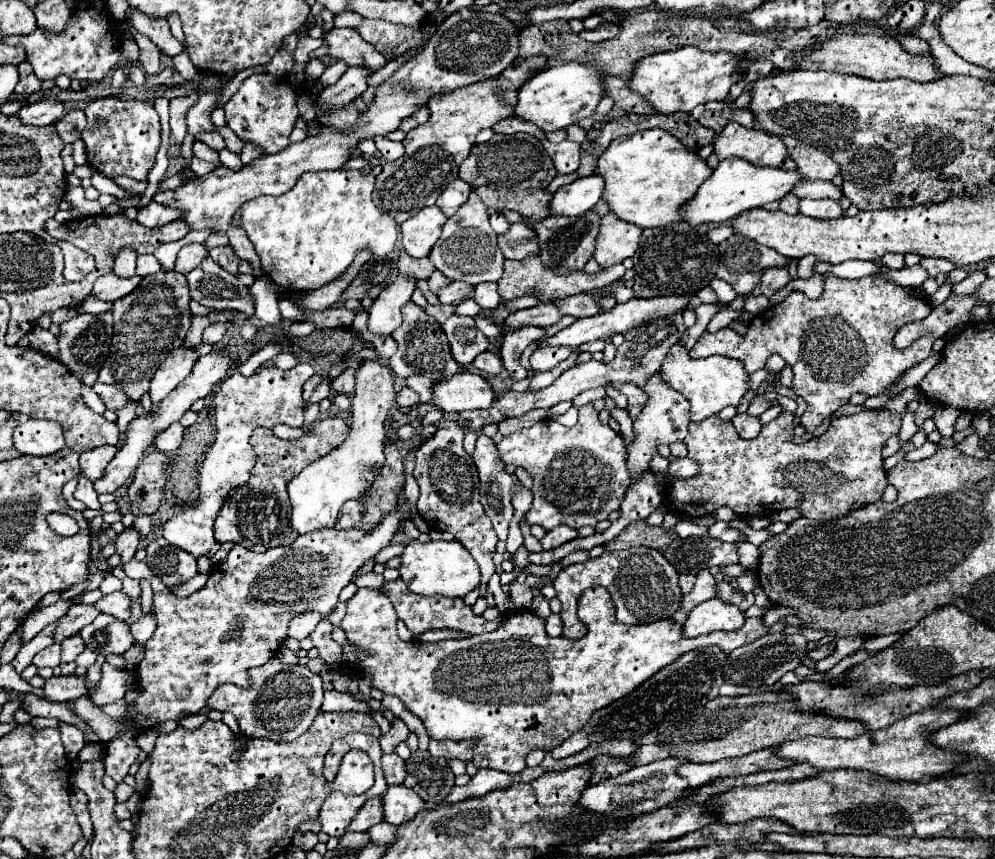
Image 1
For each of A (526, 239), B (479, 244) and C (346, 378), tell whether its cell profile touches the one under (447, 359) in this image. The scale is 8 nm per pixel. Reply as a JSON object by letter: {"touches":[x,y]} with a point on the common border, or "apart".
{"A":"apart","B":"apart","C":"apart"}

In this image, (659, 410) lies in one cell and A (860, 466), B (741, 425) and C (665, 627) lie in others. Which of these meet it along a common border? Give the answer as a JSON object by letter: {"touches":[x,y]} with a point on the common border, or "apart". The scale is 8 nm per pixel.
{"A":{"touches":[687,431]},"B":"apart","C":"apart"}

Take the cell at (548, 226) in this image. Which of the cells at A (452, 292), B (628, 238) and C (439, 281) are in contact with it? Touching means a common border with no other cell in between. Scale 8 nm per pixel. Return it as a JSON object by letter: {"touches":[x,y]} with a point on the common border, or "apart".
{"A":"apart","B":{"touches":[595,237]},"C":"apart"}

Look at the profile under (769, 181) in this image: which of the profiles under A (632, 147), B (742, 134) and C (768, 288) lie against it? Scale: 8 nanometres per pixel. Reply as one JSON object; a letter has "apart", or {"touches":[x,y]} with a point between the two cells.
{"A":{"touches":[693,195]},"B":{"touches":[749,162]},"C":"apart"}

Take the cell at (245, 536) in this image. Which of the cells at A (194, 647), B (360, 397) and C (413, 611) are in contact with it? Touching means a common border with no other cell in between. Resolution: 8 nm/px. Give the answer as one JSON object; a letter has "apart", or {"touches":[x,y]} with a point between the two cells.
{"A":{"touches":[264,551]},"B":{"touches":[305,467]},"C":"apart"}

